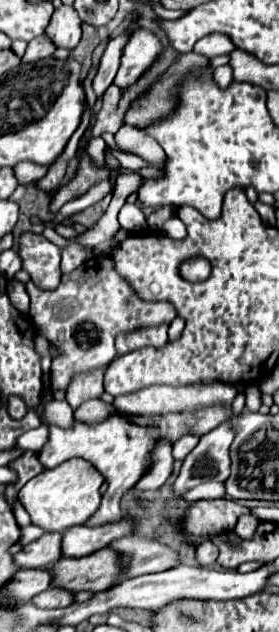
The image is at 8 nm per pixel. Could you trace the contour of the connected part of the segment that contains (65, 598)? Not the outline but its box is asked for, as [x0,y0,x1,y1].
[32,588,74,608]

